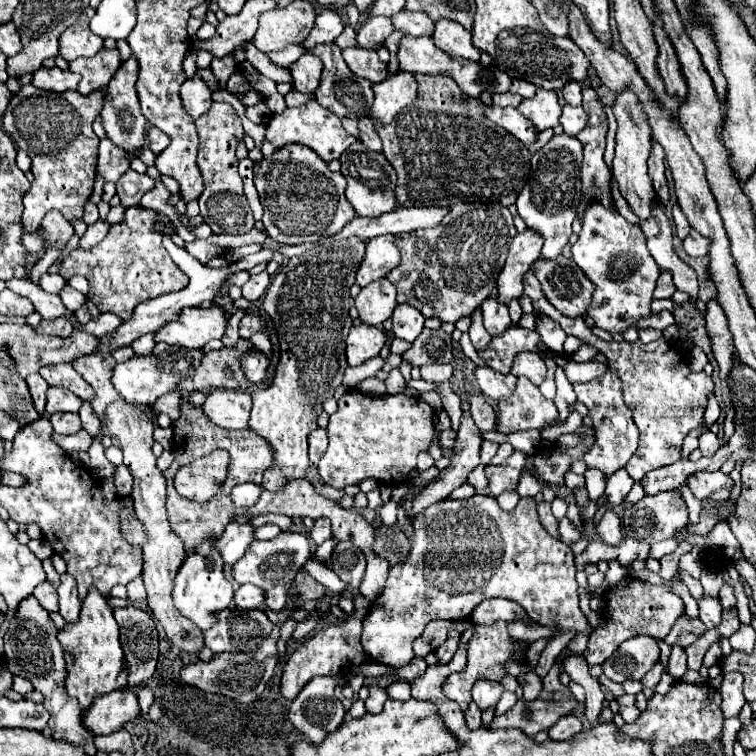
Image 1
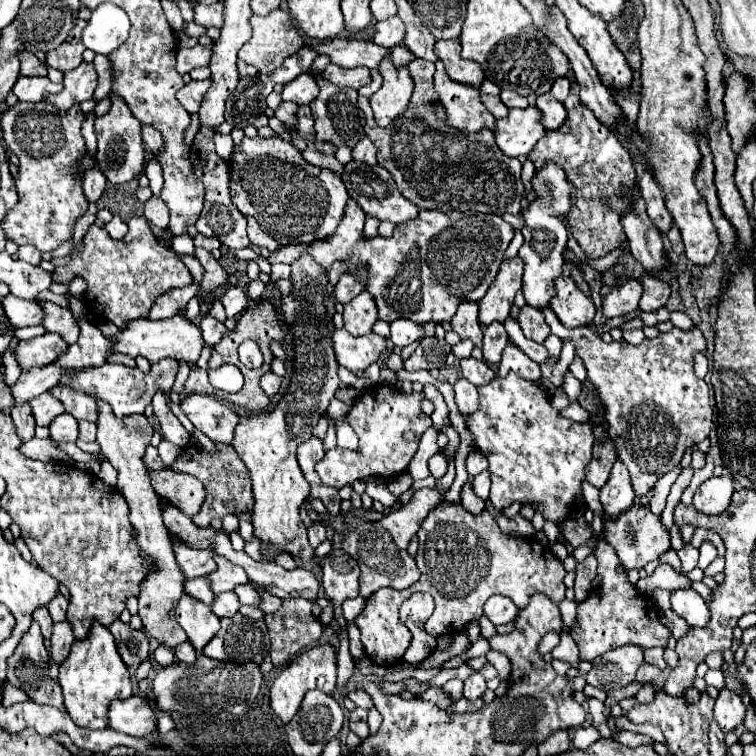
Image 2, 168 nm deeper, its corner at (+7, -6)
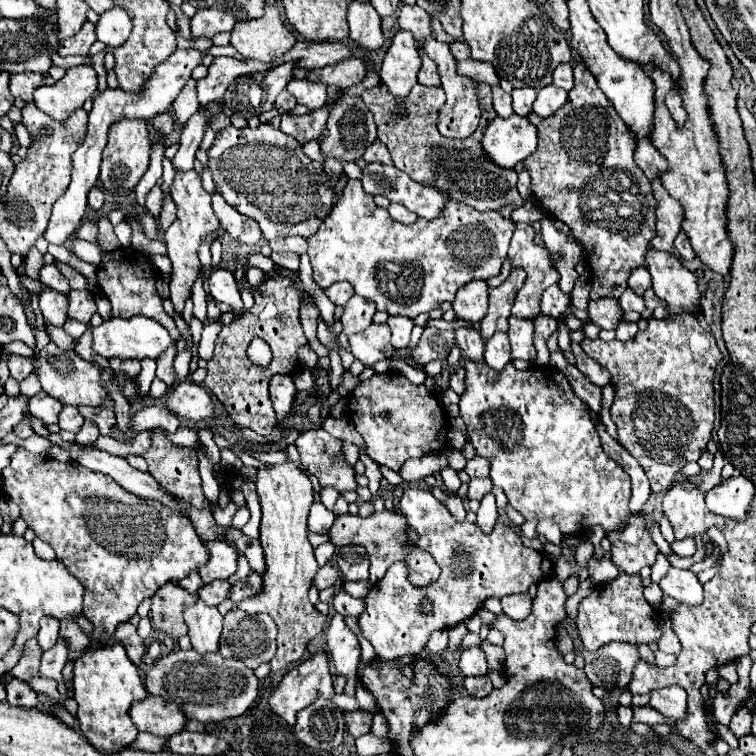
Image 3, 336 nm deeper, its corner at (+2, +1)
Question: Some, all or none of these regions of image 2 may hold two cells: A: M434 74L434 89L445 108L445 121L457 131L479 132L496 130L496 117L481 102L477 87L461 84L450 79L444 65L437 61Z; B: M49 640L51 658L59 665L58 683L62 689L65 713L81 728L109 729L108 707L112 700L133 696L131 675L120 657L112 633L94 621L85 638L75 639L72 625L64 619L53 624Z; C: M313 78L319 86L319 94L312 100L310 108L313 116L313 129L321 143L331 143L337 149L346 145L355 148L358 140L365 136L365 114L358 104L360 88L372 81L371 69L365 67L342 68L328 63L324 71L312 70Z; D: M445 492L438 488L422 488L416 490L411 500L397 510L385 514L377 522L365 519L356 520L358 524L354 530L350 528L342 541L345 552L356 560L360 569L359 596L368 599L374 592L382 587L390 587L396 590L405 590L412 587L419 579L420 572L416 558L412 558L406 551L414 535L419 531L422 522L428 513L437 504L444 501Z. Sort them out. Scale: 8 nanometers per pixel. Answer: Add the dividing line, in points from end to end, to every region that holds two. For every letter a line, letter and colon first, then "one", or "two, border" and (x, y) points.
A: one
B: two, border (75, 639), (71, 643), (67, 654), (58, 664)
C: two, border (322, 71), (321, 74), (336, 86), (347, 86), (356, 91)
D: one

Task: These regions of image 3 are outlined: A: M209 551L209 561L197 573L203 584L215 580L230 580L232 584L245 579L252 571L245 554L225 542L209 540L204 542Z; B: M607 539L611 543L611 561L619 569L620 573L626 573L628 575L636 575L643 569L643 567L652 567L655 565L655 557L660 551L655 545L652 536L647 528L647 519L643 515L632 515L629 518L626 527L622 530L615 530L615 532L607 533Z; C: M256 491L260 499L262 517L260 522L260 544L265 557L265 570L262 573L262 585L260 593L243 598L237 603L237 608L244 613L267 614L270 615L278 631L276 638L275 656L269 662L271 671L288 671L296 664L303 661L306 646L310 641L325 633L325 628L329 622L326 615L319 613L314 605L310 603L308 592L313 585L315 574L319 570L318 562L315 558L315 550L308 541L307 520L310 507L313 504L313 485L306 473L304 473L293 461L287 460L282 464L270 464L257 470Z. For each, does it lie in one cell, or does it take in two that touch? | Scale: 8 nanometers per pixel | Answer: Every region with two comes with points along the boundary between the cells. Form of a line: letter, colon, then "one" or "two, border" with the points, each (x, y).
A: two, border (237, 550), (237, 568), (229, 577), (230, 579)
B: one
C: one

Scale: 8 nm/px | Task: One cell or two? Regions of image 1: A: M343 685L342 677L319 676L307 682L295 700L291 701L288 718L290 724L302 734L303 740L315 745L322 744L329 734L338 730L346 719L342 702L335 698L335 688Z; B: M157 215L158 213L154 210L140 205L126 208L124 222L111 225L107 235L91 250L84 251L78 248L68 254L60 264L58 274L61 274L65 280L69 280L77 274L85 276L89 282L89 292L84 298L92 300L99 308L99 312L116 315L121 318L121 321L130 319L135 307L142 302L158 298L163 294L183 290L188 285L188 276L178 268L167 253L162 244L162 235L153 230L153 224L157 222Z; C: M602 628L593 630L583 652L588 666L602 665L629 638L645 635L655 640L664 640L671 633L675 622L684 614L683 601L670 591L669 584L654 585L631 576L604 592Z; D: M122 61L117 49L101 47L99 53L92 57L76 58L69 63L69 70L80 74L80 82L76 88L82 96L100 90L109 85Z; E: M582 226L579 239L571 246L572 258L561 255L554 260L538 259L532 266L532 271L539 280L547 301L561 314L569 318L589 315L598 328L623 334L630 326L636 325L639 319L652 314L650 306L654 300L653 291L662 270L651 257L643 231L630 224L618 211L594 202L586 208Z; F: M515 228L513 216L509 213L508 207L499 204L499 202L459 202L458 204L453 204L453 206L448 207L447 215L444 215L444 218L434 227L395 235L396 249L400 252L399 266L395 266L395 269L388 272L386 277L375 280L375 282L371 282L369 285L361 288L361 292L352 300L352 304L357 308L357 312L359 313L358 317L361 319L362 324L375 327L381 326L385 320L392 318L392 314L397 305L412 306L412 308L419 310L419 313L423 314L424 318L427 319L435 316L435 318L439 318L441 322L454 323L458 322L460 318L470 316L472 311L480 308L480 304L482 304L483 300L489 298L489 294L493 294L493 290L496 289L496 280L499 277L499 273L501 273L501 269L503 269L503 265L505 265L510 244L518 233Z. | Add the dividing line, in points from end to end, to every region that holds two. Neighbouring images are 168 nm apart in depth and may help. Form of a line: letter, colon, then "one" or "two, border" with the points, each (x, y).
A: one
B: one
C: one
D: one
E: two, border (572, 258), (574, 263), (594, 285), (592, 298), (587, 306), (586, 314)
F: two, border (386, 277), (395, 289), (395, 299), (398, 304)

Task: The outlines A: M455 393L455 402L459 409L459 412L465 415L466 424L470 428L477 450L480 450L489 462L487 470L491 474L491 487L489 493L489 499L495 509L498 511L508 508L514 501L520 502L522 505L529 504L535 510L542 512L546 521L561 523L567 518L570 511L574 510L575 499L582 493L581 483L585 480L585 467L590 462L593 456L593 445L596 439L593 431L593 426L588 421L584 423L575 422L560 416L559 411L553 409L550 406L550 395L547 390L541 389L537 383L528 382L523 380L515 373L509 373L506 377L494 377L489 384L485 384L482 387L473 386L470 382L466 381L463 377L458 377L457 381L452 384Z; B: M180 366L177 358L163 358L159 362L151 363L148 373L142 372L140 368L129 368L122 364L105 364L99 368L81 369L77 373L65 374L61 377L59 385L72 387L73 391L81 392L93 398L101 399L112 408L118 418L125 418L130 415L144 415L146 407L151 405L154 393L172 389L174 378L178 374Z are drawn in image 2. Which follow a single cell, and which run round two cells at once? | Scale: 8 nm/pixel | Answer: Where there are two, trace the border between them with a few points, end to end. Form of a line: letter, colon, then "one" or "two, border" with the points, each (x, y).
A: two, border (477, 387), (477, 407), (472, 413), (465, 416)
B: one

